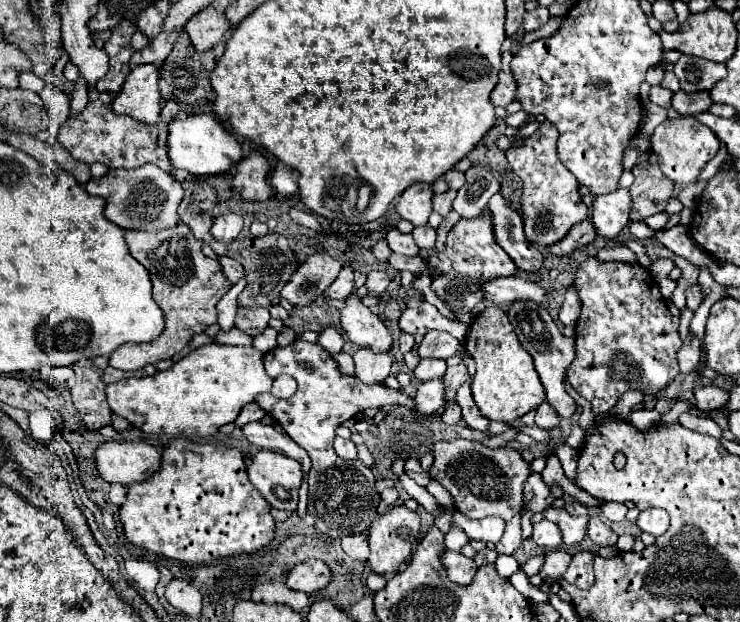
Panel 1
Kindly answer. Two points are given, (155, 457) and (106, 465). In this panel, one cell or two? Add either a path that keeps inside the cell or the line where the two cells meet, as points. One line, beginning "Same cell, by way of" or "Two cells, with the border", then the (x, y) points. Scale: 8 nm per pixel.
Same cell, by way of (129, 469)

